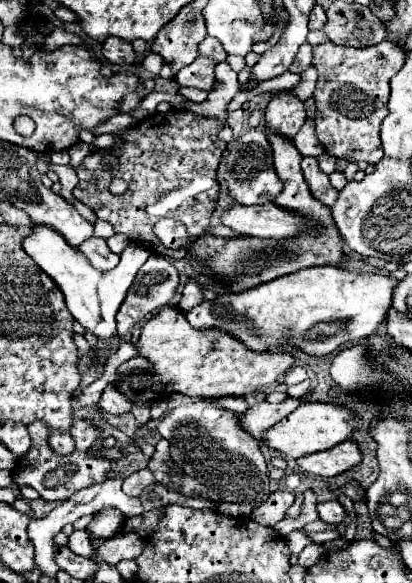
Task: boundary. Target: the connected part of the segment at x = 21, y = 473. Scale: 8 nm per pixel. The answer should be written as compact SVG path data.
M90 418L74 420L72 436L76 442L76 450L70 456L58 456L52 452L52 448L46 442L48 430L28 430L28 432L32 438L32 448L24 458L20 458L16 462L16 484L18 486L28 484L28 486L36 488L44 500L66 500L66 498L70 498L70 494L110 478L110 472L112 472L116 462L102 456L102 454L96 454L92 450L94 442L102 434L102 428L98 428Z

